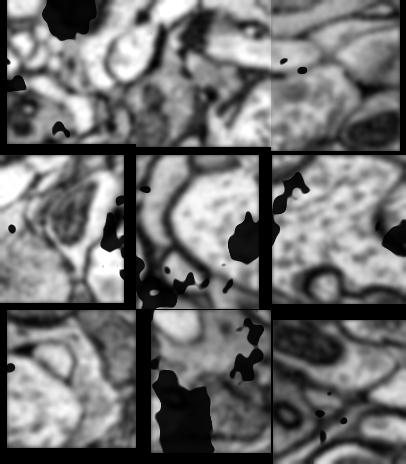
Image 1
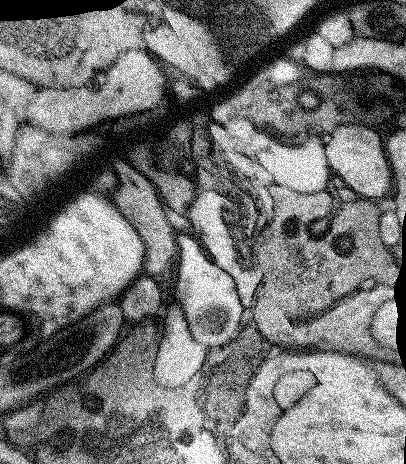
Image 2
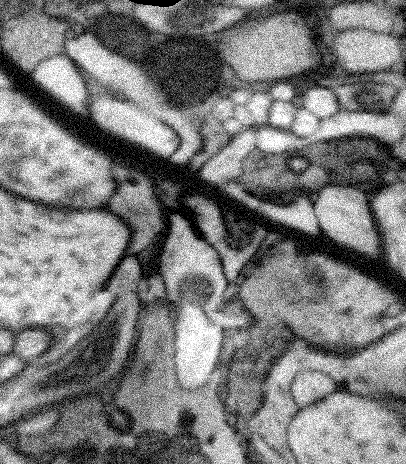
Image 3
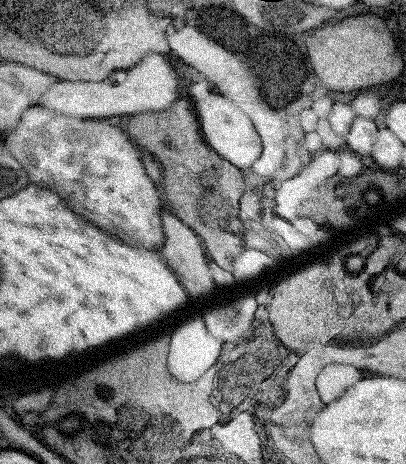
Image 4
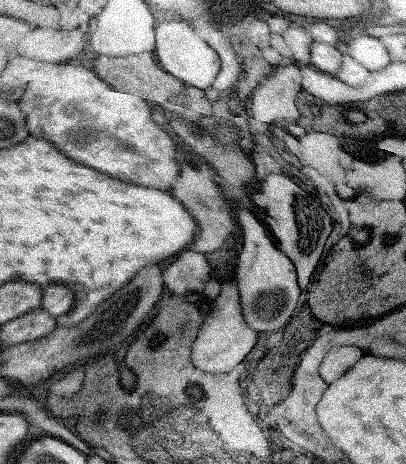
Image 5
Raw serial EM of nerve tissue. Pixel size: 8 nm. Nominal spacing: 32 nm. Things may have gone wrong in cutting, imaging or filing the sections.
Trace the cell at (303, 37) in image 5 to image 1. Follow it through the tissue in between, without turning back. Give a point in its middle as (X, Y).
(21, 42)

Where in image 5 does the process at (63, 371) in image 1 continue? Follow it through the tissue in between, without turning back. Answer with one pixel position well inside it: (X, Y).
(336, 363)

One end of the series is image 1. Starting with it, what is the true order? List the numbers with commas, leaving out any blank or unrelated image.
1, 4, 2, 3, 5

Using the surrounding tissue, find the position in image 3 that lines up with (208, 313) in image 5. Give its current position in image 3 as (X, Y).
(174, 313)

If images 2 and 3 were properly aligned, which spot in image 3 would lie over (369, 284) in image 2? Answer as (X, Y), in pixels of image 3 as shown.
(393, 310)

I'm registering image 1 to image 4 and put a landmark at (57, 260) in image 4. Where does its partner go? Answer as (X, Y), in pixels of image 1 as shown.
(324, 213)

